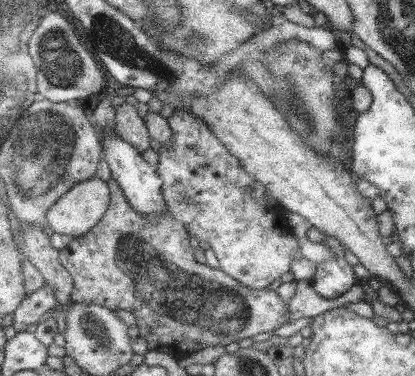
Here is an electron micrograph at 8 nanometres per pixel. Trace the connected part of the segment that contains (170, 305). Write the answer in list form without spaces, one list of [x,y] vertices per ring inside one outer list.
[[[112,177],[108,184],[112,191],[112,200],[102,221],[87,235],[73,239],[71,244],[60,251],[61,264],[75,281],[72,302],[134,313],[137,318],[134,333],[146,341],[148,349],[177,356],[197,353],[213,345],[227,347],[257,333],[270,333],[290,321],[290,306],[287,305],[286,309],[275,290],[247,288],[220,268],[213,269],[199,263],[196,251],[189,243],[190,233],[182,222],[165,213],[153,220],[139,215],[119,182]]]

